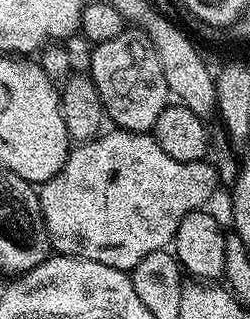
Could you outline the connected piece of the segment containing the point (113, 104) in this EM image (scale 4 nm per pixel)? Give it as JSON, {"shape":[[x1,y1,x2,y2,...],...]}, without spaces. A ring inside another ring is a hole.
{"shape":[[124,30,110,41,94,43,89,56,89,69,87,75,93,81,95,90,99,92,102,106,105,107,105,115,110,121,114,120,116,127,122,132,152,133,159,114,170,103,167,78,163,78,163,66,159,62,153,43,140,30]]}

